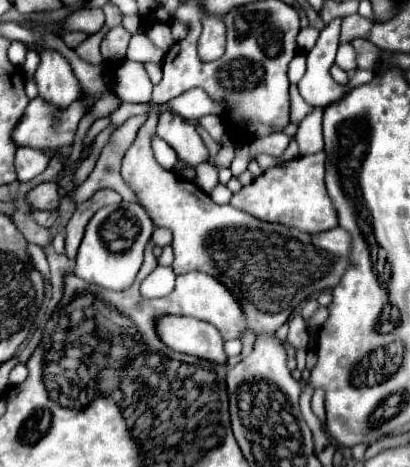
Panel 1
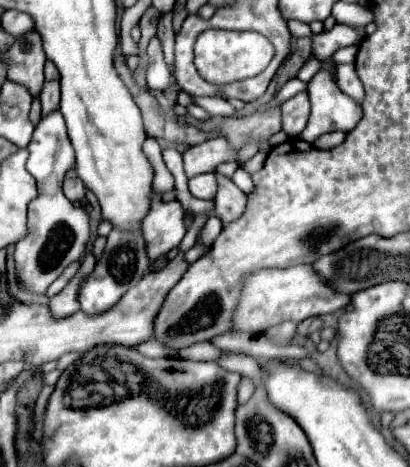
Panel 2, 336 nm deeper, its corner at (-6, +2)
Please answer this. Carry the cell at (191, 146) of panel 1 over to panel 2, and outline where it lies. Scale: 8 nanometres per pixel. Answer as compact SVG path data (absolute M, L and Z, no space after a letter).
M214 171L216 181L218 181L218 193L216 193L216 207L214 213L222 219L224 225L228 225L230 221L238 219L246 207L246 195L232 183L232 179L228 179L226 175Z

